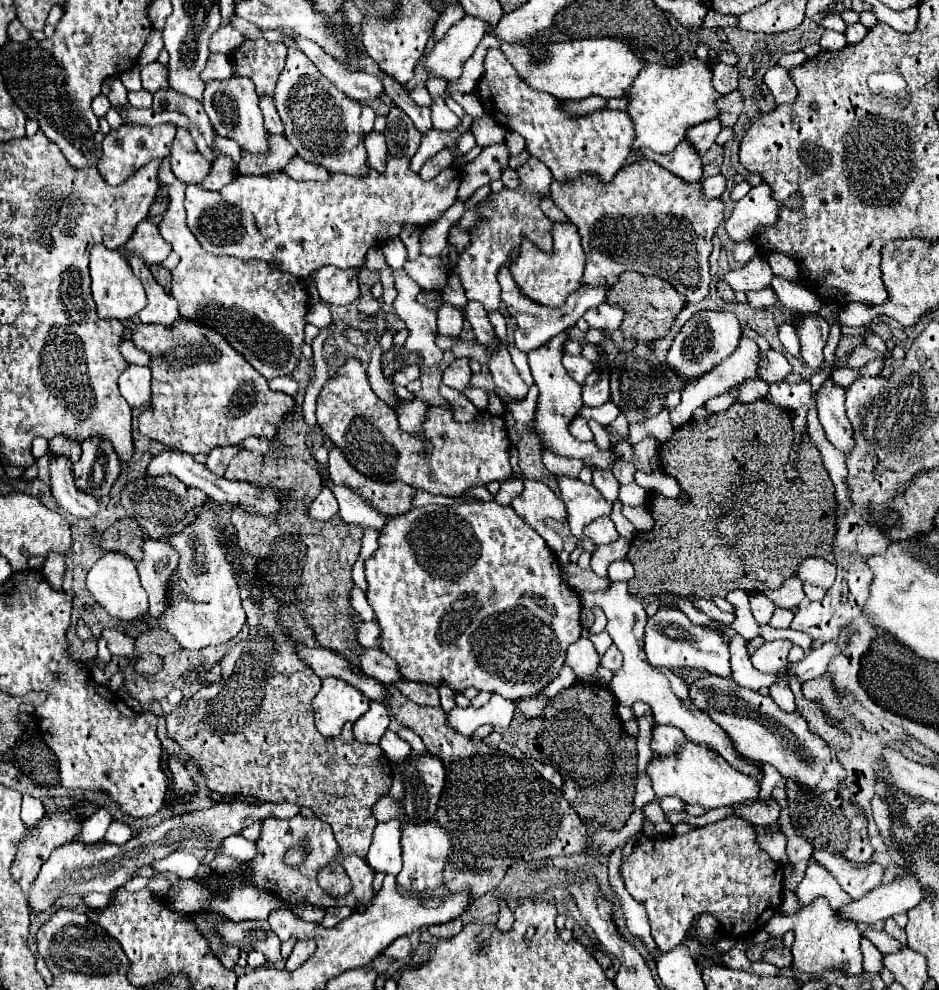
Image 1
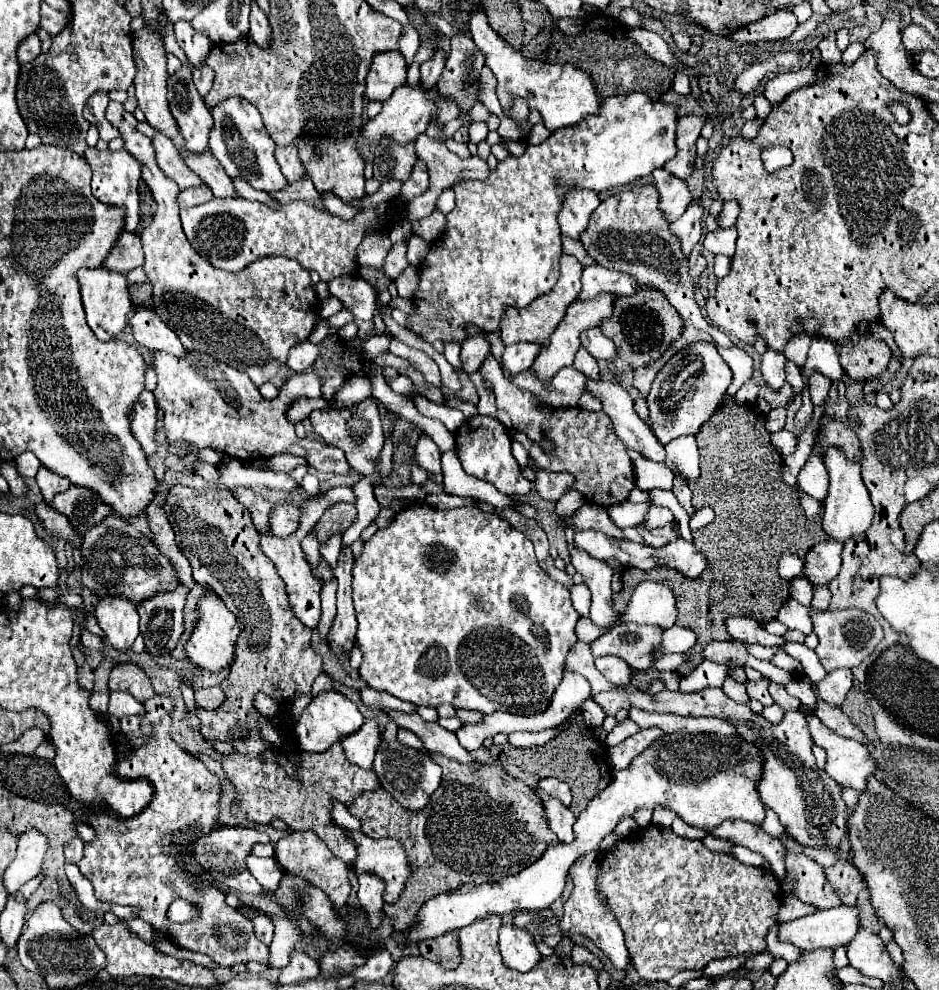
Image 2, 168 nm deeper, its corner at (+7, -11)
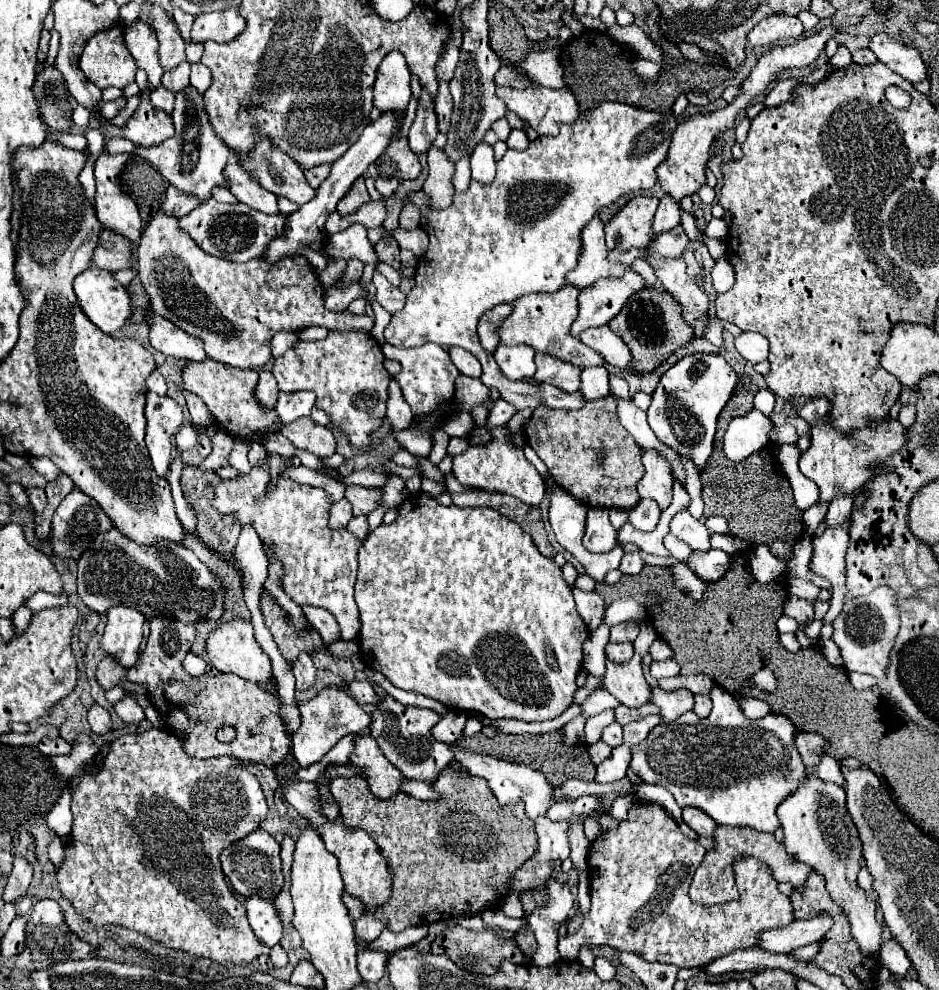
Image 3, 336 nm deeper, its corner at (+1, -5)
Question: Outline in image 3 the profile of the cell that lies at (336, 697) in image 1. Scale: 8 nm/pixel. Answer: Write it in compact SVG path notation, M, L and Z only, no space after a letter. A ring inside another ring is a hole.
M326 688L318 692L316 698L302 702L300 710L300 728L292 736L292 754L300 768L308 768L324 758L324 754L346 734L360 734L370 726L370 714L362 710L362 706L346 692L336 688Z

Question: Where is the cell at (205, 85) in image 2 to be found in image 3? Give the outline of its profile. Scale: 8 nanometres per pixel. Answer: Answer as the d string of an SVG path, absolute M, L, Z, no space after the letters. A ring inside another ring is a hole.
M198 62L198 64L192 64L192 74L190 74L190 84L200 92L200 94L204 94L206 90L208 90L208 86L210 86L210 82L212 82L212 74L210 74L210 70L202 64L202 62Z

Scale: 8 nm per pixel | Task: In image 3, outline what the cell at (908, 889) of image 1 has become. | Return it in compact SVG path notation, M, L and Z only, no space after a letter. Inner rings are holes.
M820 914L810 920L790 922L788 926L782 926L776 930L772 928L772 930L764 930L756 934L756 940L758 940L756 946L766 952L788 954L806 944L820 942L824 934L830 930L830 926L832 926L832 918L828 914Z

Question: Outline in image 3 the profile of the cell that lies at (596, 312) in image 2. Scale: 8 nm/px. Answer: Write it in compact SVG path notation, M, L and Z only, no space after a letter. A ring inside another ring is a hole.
M628 270L622 278L604 278L582 290L578 298L580 314L572 324L572 336L578 338L590 326L608 324L622 310L624 302L642 288L646 288L644 280Z

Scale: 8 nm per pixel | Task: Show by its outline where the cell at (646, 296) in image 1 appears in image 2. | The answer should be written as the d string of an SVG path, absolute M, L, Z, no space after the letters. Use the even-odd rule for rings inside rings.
M638 288L638 292L634 292L632 296L620 296L614 300L614 312L610 318L602 320L600 328L616 344L618 356L614 360L614 366L618 370L624 370L624 368L650 366L654 360L658 360L664 354L664 350L680 336L682 318L670 306L666 296L662 296L660 290Z

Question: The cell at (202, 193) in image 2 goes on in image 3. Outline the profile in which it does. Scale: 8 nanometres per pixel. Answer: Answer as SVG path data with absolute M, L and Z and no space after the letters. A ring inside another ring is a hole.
M168 186L166 198L164 198L164 202L160 204L160 212L164 212L164 214L174 214L174 218L182 218L182 216L186 216L188 212L192 212L192 208L198 206L198 204L200 204L198 198L186 196L186 194L182 194L180 190L176 190L174 186Z

